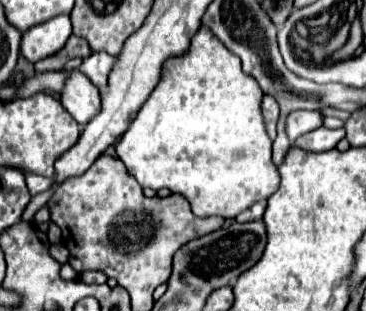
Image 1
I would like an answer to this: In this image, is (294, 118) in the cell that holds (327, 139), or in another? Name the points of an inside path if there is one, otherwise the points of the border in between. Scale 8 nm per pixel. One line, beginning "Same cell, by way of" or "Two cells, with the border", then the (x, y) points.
Two cells, with the border (292, 143), (295, 140), (297, 140), (299, 136), (307, 134), (307, 132), (312, 132), (313, 130), (320, 128), (321, 126), (324, 126)

